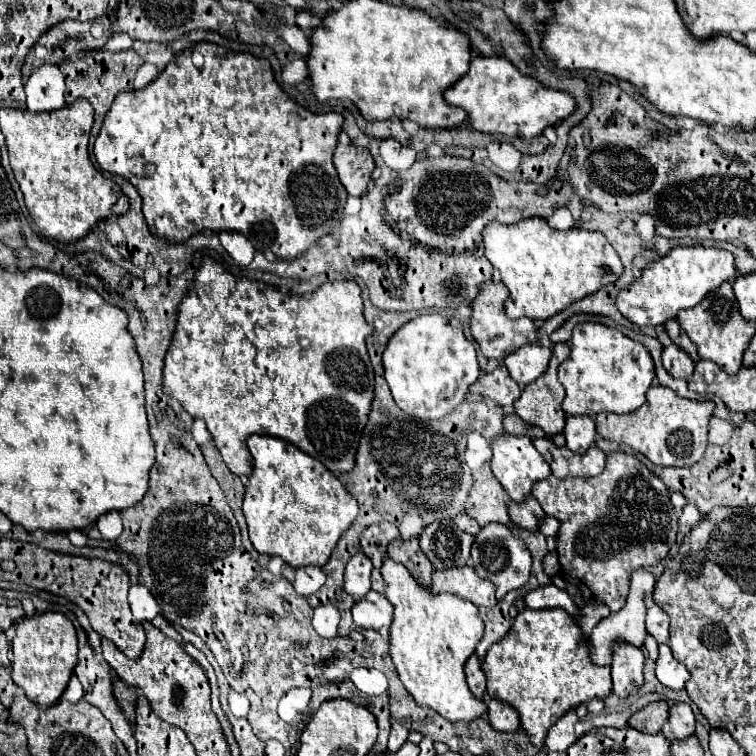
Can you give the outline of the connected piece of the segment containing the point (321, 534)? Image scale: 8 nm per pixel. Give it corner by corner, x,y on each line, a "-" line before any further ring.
253,434
247,438
253,454
253,474
247,482
243,512
249,538
263,556
279,556
289,566
325,566
339,538
357,518
357,500
315,458
287,440

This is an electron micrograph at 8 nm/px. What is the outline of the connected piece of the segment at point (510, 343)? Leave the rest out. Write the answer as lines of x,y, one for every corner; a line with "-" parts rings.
487,282
483,284
481,294
473,302
473,316
471,316
471,334
479,344
485,358
505,358
517,352
525,344
537,342
537,326
533,320
511,320
505,314
503,302
509,298
509,290
503,282

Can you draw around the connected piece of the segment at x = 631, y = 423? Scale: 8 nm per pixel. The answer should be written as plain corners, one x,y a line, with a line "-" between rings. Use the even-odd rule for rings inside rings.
653,386
647,392
647,402
629,414
597,414
597,432
611,442
621,442
645,454
659,466
691,466
699,462
707,448
709,420
715,404
711,400
687,400
671,388

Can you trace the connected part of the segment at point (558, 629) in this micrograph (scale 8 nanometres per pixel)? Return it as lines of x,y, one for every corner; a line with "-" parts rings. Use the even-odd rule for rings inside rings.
527,608
521,612
515,620
507,636
499,642
495,642
483,662
483,672
487,676
487,694
491,698
503,700
517,708
521,726
527,730
531,742
541,748
547,736
547,730
571,708
589,702
593,698
605,698
611,690
611,676
609,668
597,666
591,660
589,652
589,640
585,640
581,628
577,628
577,622
573,616
561,608
547,608
547,610
533,610

